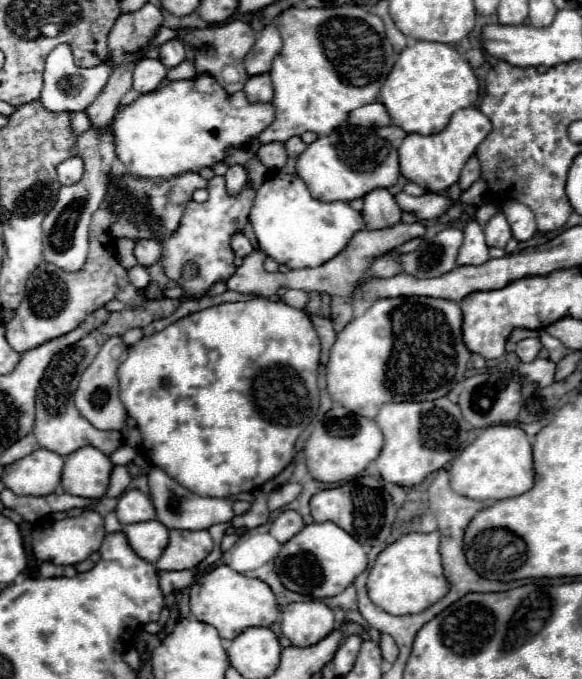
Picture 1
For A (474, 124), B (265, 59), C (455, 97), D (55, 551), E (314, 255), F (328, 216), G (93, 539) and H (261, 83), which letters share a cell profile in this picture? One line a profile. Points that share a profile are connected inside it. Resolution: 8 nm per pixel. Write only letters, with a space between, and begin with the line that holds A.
A
B
C
D G
E F
H

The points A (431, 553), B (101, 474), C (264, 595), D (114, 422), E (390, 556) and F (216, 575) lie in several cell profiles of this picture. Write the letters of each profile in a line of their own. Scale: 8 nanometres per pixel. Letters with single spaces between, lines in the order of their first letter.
A E
B
C F
D

